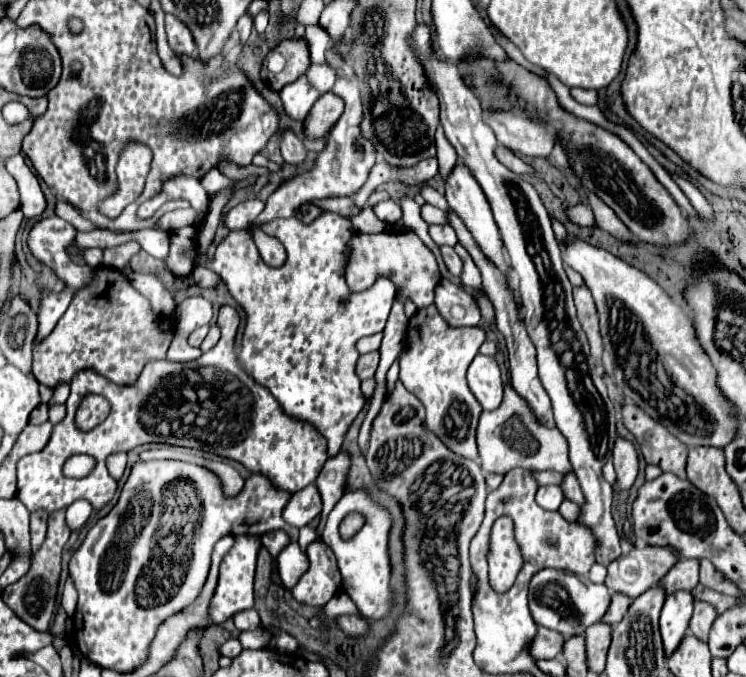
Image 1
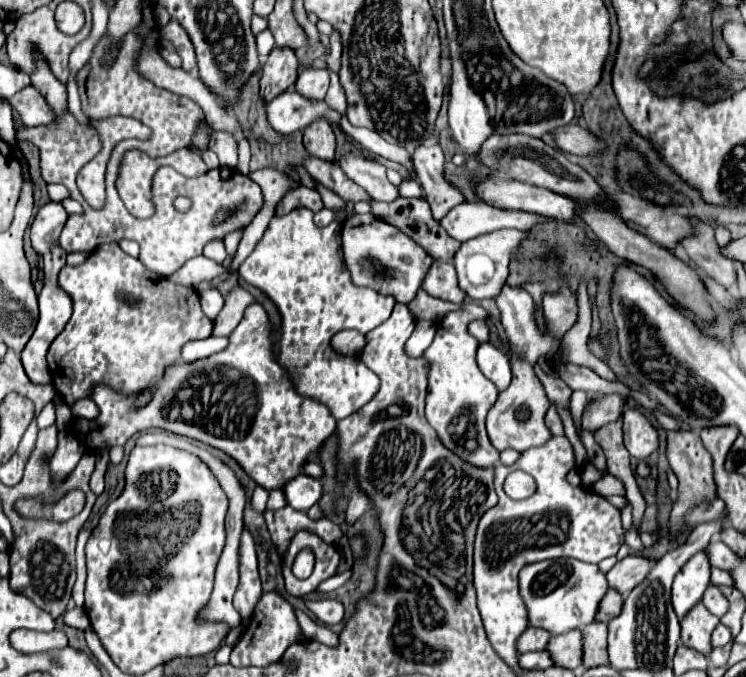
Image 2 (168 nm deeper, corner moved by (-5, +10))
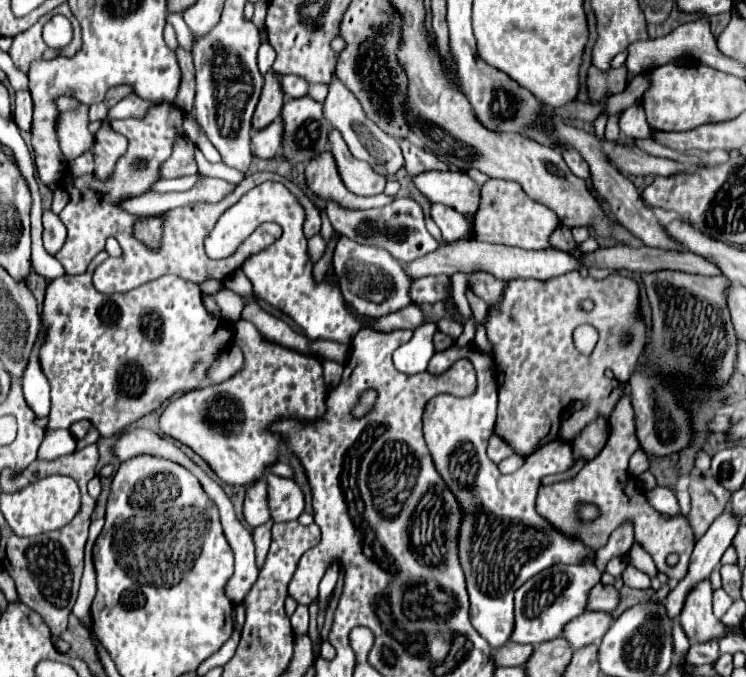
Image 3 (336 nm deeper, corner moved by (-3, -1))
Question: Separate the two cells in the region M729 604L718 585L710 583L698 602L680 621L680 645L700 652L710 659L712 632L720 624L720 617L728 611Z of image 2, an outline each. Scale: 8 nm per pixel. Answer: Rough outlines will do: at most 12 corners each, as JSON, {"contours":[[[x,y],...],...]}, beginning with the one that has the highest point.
{"contours":[[[711,583],[700,601],[710,614],[725,615],[728,599]],[[698,602],[680,621],[680,645],[710,659],[720,624]]]}

